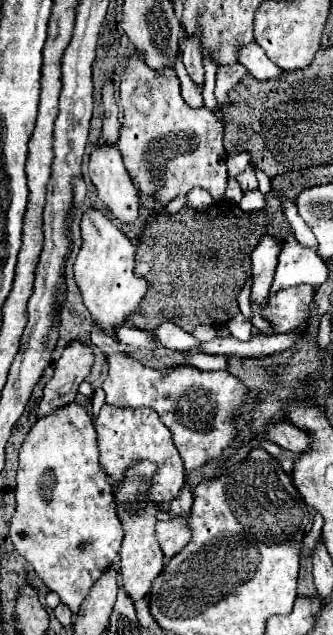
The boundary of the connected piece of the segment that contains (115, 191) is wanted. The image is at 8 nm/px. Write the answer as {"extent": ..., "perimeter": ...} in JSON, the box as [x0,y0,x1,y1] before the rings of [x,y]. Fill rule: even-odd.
{"extent":[90,143,138,221],"perimeter":[[[98,143],[90,153],[90,179],[94,187],[98,189],[98,197],[104,201],[104,205],[120,219],[120,221],[136,221],[138,219],[138,191],[132,185],[132,179],[122,163],[122,155],[116,149],[116,145]]]}

